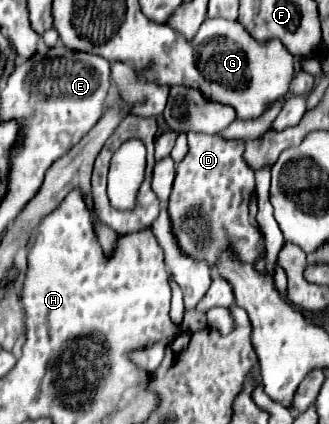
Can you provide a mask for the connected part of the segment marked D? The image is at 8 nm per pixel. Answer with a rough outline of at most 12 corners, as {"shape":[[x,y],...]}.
{"shape":[[188,132],[168,202],[180,250],[214,266],[264,254],[254,172]]}

